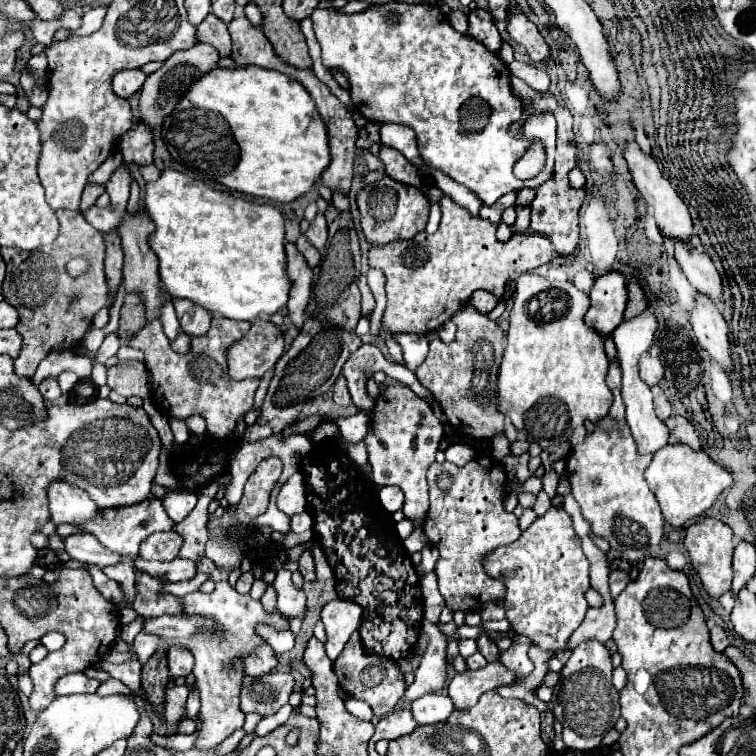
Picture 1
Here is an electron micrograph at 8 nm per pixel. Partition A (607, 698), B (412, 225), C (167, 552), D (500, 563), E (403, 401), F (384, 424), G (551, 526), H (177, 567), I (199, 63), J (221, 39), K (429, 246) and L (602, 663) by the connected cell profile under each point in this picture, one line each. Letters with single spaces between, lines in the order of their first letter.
A L
B
C
D G
E F
H
I
J
K

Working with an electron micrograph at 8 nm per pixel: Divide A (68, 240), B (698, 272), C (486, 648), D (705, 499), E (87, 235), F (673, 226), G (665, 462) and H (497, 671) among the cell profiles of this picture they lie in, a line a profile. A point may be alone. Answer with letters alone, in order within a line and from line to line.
A E
B
C
D G
F
H

